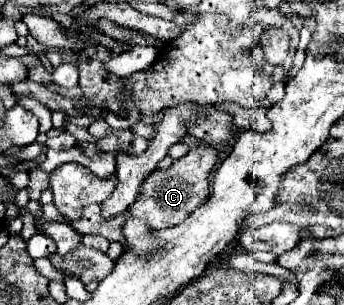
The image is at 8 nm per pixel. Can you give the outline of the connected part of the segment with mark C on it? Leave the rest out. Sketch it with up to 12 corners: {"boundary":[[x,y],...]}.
{"boundary":[[216,150],[190,152],[152,172],[128,212],[156,230],[184,222],[210,194]]}

